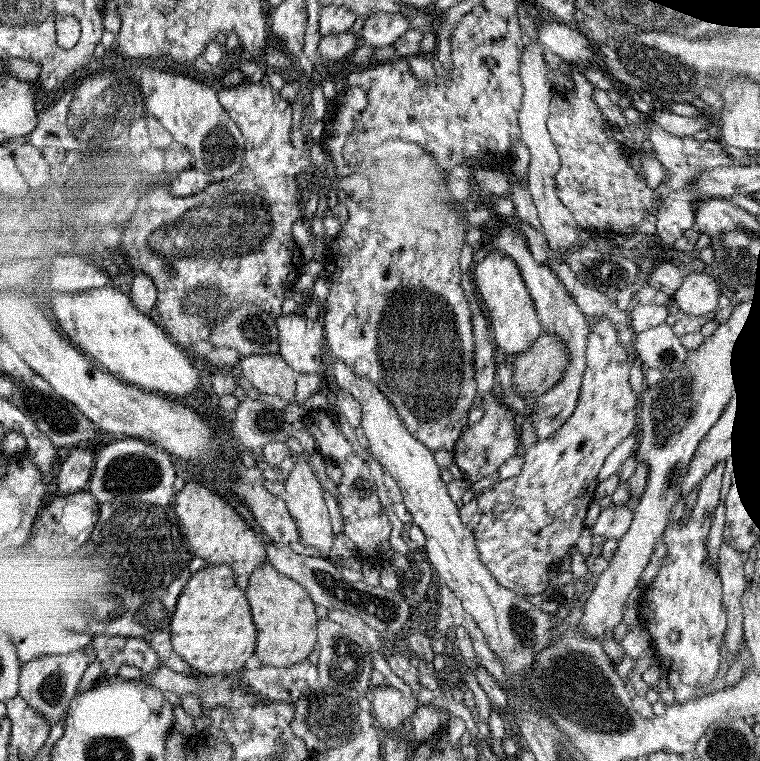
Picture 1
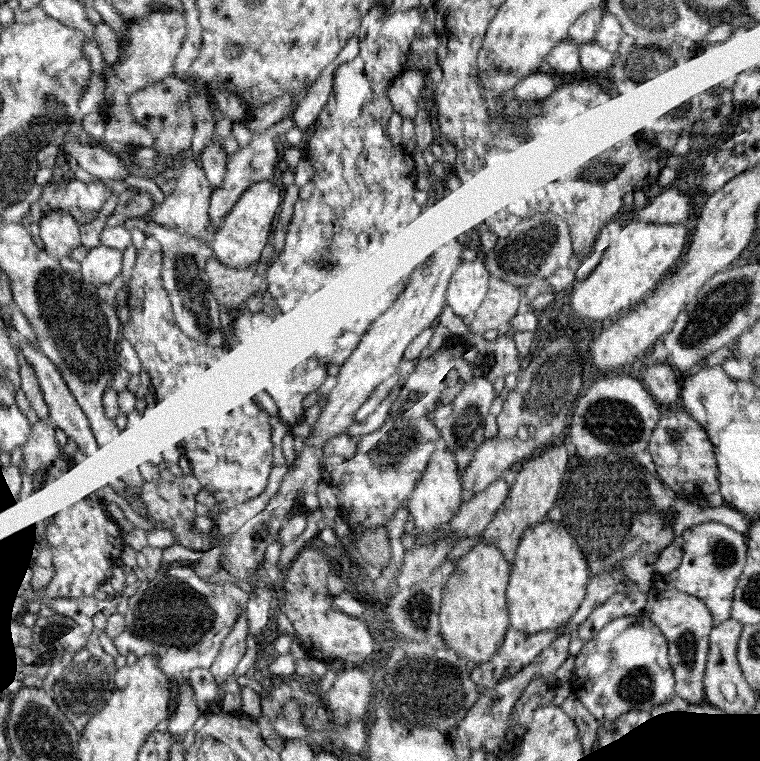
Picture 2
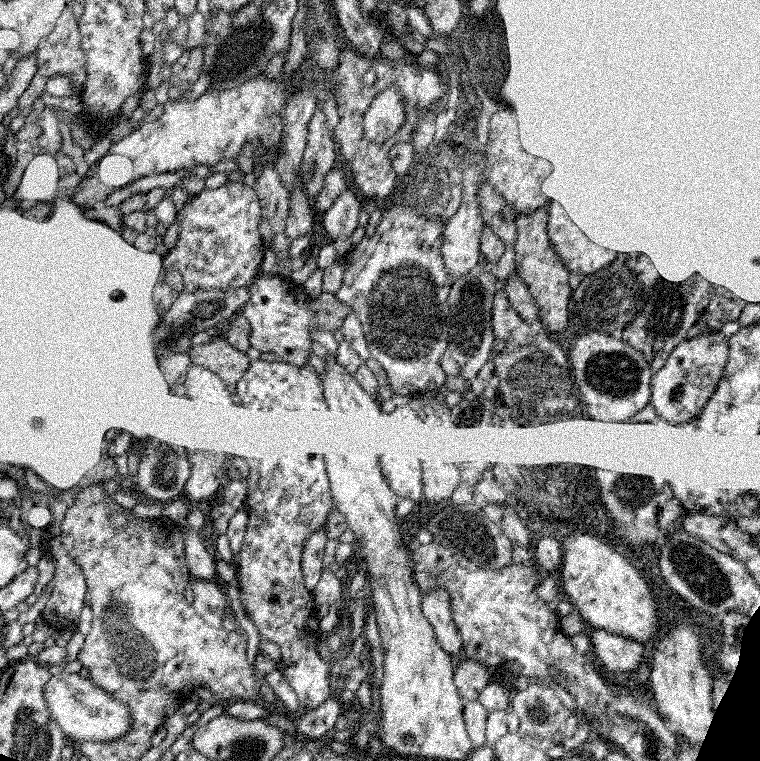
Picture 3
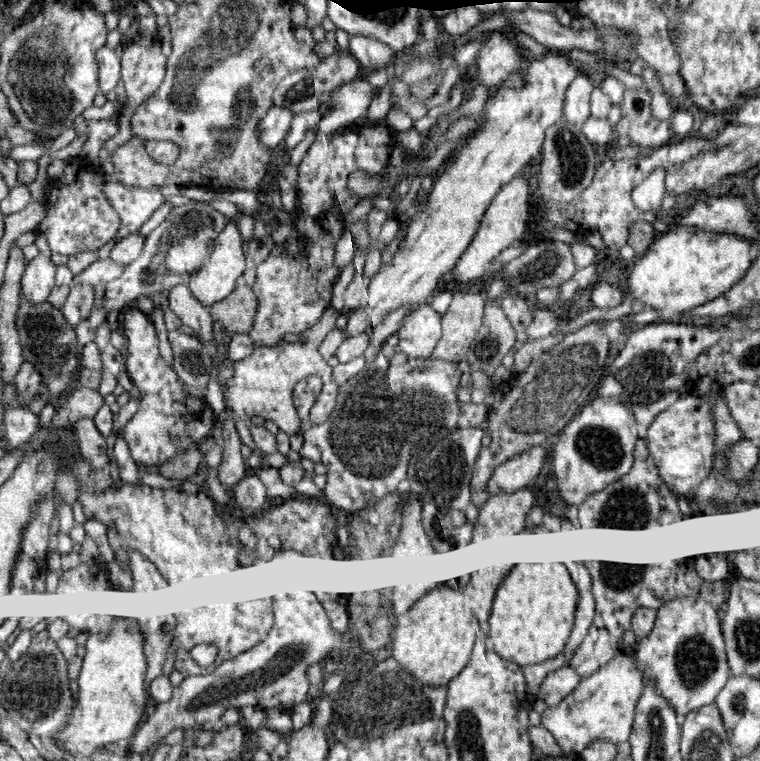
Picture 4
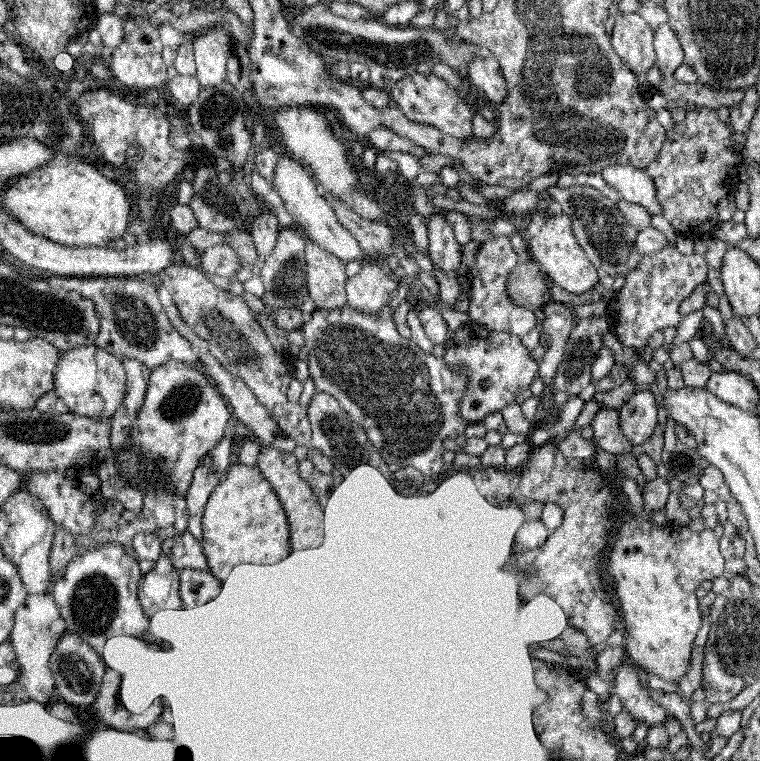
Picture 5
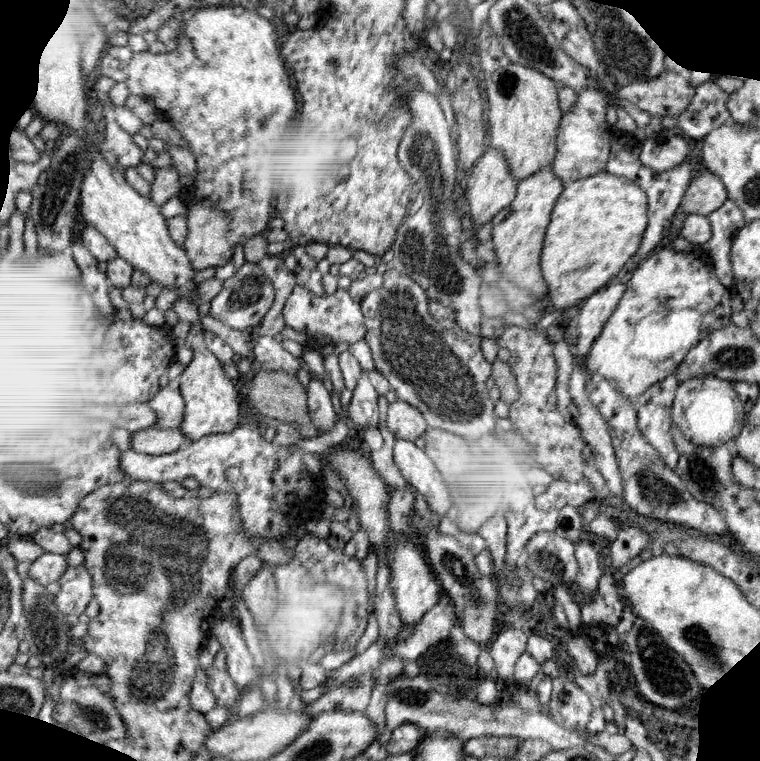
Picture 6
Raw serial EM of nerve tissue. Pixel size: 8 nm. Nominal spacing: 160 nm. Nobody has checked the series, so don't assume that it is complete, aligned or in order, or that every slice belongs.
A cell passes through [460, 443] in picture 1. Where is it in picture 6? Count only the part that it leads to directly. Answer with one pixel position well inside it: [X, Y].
[335, 318]

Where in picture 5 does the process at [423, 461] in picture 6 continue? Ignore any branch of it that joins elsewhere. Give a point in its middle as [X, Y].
[295, 186]

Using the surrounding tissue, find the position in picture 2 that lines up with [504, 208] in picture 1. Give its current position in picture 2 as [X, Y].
[253, 135]

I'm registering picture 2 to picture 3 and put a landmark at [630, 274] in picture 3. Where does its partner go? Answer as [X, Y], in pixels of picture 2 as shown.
[604, 529]

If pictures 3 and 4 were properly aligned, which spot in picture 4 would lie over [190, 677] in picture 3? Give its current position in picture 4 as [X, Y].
[293, 26]

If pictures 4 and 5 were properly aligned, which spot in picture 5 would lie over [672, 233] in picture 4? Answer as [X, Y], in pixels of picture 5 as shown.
[110, 181]

